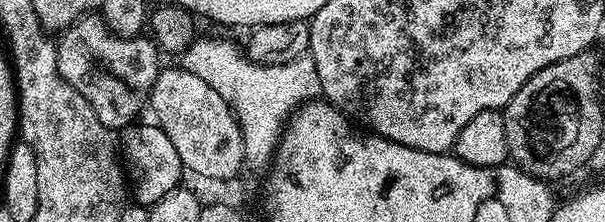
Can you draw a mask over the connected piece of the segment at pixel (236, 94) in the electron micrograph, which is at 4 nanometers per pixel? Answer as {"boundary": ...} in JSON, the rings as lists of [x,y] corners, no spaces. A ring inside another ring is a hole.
{"boundary":[[[197,37],[192,45],[179,55],[179,65],[206,80],[236,116],[236,123],[244,137],[244,148],[249,159],[271,159],[280,142],[288,119],[309,100],[321,97],[318,72],[304,60],[284,65],[260,65],[252,62],[243,49],[224,38]]]}

